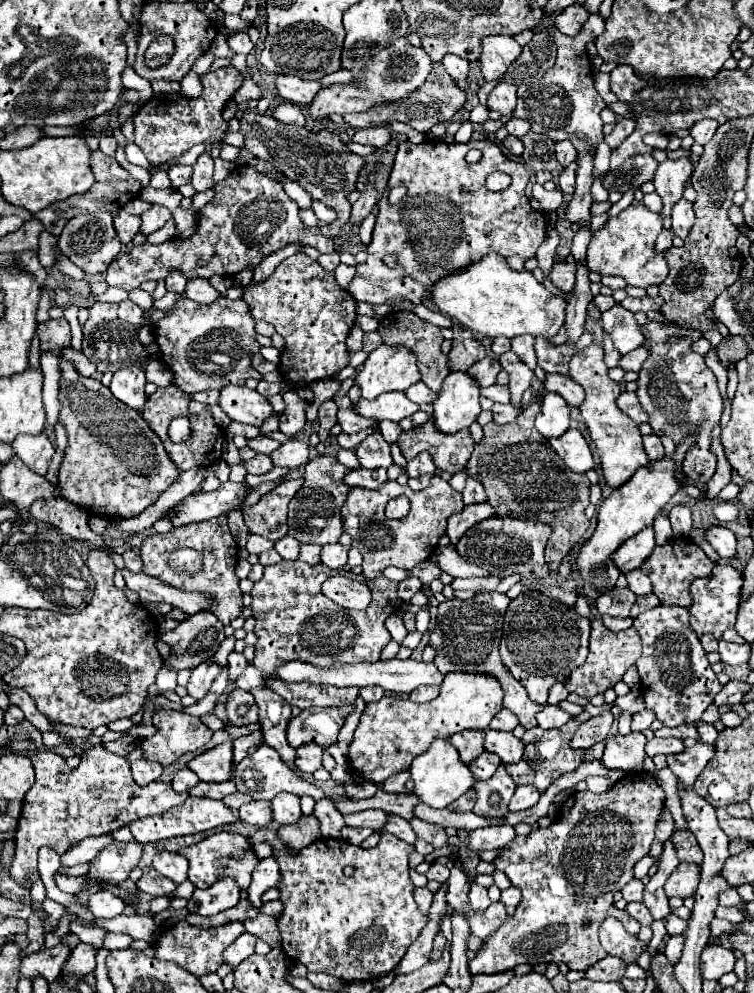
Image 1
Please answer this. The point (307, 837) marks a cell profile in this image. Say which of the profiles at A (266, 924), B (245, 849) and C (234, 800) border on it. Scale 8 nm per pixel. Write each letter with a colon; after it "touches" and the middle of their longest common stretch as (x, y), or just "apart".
A: apart
B: apart
C: apart

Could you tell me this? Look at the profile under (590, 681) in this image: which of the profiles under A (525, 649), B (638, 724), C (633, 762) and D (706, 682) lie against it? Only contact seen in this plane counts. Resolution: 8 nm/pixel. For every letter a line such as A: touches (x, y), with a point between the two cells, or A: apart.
A: touches (587, 654)
B: apart
C: apart
D: touches (640, 642)

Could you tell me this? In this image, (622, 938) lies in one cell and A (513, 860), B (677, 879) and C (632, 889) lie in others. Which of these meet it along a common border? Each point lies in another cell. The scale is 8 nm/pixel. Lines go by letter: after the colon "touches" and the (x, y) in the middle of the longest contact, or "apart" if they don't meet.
A: touches (621, 923)
B: apart
C: apart

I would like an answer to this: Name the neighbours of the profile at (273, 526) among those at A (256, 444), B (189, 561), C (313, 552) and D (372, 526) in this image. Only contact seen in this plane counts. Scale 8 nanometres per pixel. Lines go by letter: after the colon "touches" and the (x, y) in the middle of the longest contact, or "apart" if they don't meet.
A: apart
B: apart
C: apart
D: apart

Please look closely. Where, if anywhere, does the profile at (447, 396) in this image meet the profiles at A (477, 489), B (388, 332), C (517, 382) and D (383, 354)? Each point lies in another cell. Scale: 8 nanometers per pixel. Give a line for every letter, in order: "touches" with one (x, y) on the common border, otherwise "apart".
A: apart
B: touches (443, 382)
C: apart
D: apart

